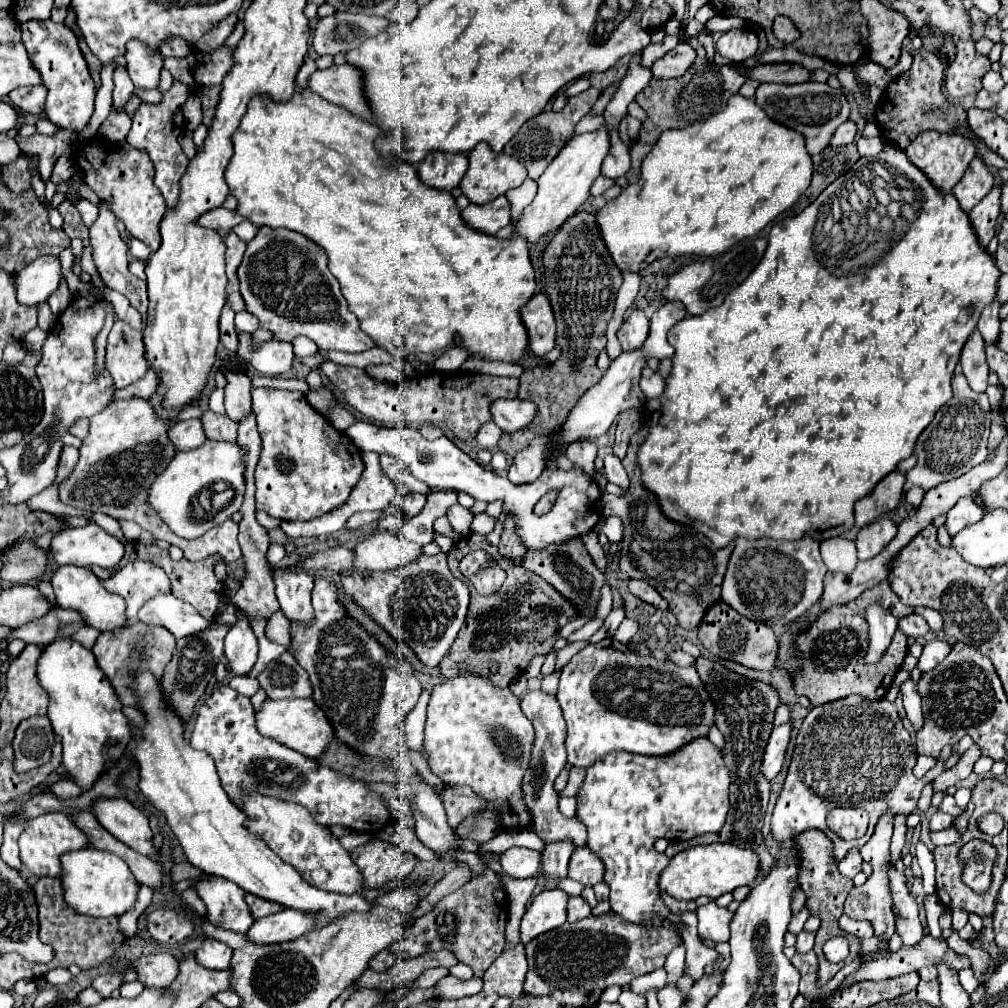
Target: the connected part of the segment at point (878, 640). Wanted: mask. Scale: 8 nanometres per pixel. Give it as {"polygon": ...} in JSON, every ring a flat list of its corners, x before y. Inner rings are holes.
{"polygon":[[868,605,864,611,864,617,870,625,870,649,866,655,868,663,874,663,882,657,882,653,886,651,886,647,892,641,892,635,896,631,896,619,886,613,886,609,882,609,880,605]]}

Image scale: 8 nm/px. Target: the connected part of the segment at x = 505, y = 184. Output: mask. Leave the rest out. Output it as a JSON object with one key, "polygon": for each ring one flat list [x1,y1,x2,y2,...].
{"polygon":[[478,143,474,147,474,151,468,153,468,161,470,161,470,165,468,165,466,175,460,181,460,189,470,199,470,203,476,203,476,205,484,205,488,201,504,195,508,189,520,187,526,179,526,167,518,159,514,159,506,153,494,153,486,143]]}

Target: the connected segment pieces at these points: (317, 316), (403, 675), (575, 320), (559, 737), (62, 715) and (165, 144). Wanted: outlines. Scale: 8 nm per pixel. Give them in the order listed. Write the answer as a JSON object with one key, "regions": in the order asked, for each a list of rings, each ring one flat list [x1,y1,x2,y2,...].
{"regions":[[[260,227,258,235,248,241,248,249,238,267,238,279,246,309,260,319,262,329,276,333,280,341,292,341,298,335,310,337,320,349,344,353,362,353,376,347,358,325,340,291,338,279,328,269,322,247,308,237,288,231]],[[316,579,312,607,316,613,316,623,308,629,300,623,290,627,290,651,298,659,300,667,310,675,314,703,318,703,326,713,340,743,360,755,378,757,402,775,400,785,404,785,404,797,412,805,418,841,432,849,440,861,454,865,460,863,452,855,454,851,460,851,460,845,456,843,446,821,444,805,436,791,422,781,418,769,412,765,408,745,404,743,406,739,400,729,422,693,422,687,414,677,414,669,408,661,398,661,394,655,386,653,386,649,374,637,370,637,354,619,346,617,344,607,338,603,338,589,328,579]],[[592,213,572,215,552,237,542,255,542,263,546,269,546,295,556,317,556,347,560,347,560,357,552,365,524,369,518,397,536,403,538,413,526,429,520,429,518,433,502,433,498,447,508,457,514,457,534,437,556,431,586,389,600,381,602,371,596,367,596,359,606,347,606,325,612,317,616,293,622,285,622,273,608,255]],[[530,691,522,699,522,711,534,725,534,749,530,753,530,771,526,771,526,777,522,779,522,797,526,801,526,807,532,815,532,829,544,843,558,843,558,841,572,841,574,847,586,845,586,827,580,821,566,819,558,811,558,793,554,791,554,779,566,765,566,723,562,717,562,709,554,695,548,695,544,691]],[[58,635,42,649,38,683,50,697,48,719,54,733,62,737,64,767,82,789,90,789,104,771,104,765,122,757,130,741,130,727,122,713,122,703,114,695,110,681,98,669,92,651,72,641,70,635]],[[174,81,174,85,168,91,162,93,162,101,158,105,142,103,138,107,138,111,132,117,132,129,128,133,130,145,134,145,138,149,144,149,150,155,150,159,154,163,154,169,156,169,154,183,162,191,168,209,176,207,176,203,178,203,180,179,182,179,182,175,186,173,186,167,188,167,188,159,186,159,186,155,182,153,182,149,178,145,178,135,182,133,182,127,184,127,182,105,188,99,188,95,190,95,190,89,186,85]]]}

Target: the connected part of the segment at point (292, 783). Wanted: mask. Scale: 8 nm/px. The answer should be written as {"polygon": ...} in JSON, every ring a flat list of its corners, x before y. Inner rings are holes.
{"polygon":[[228,685,216,689,200,707,190,743,194,749,206,751,214,759,222,787,234,805,242,805,244,793,256,791,304,805,314,819,326,827,340,823,354,831,376,833,390,821,390,813,382,799,368,791,362,781,354,781,342,773,322,767,298,751,260,735,254,723,250,697,236,693]]}

